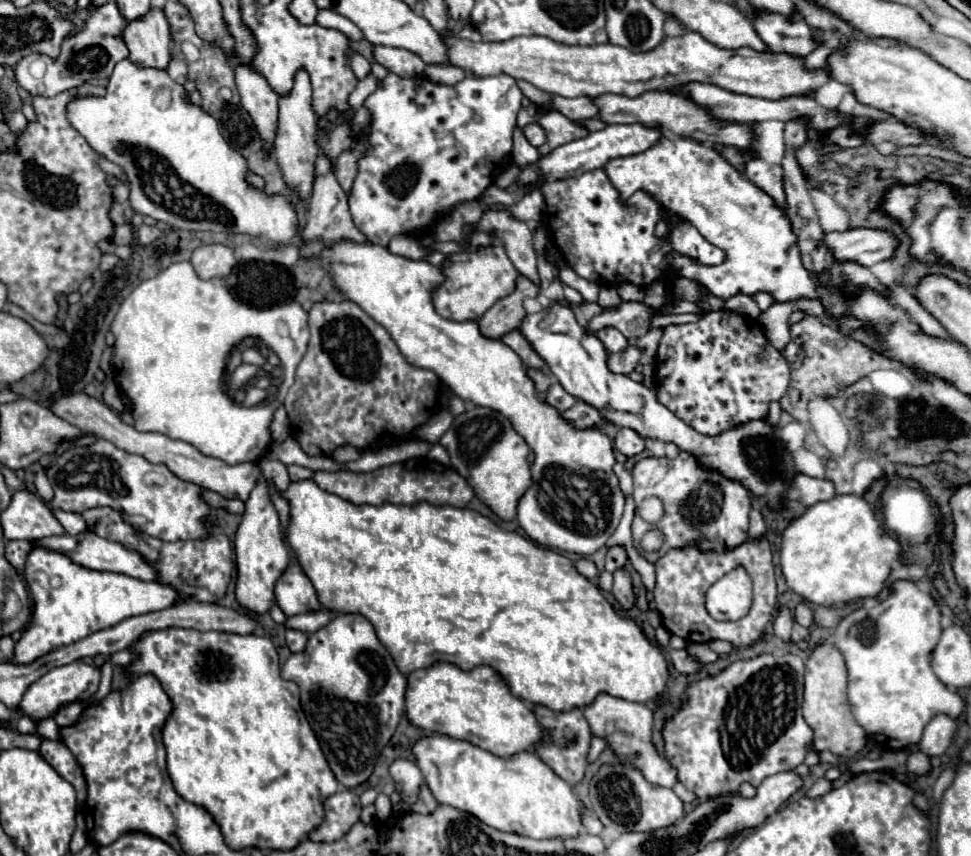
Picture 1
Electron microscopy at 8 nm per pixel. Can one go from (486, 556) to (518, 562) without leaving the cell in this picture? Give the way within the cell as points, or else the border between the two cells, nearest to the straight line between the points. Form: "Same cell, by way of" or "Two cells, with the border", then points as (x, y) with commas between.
Same cell, by way of (500, 567)

